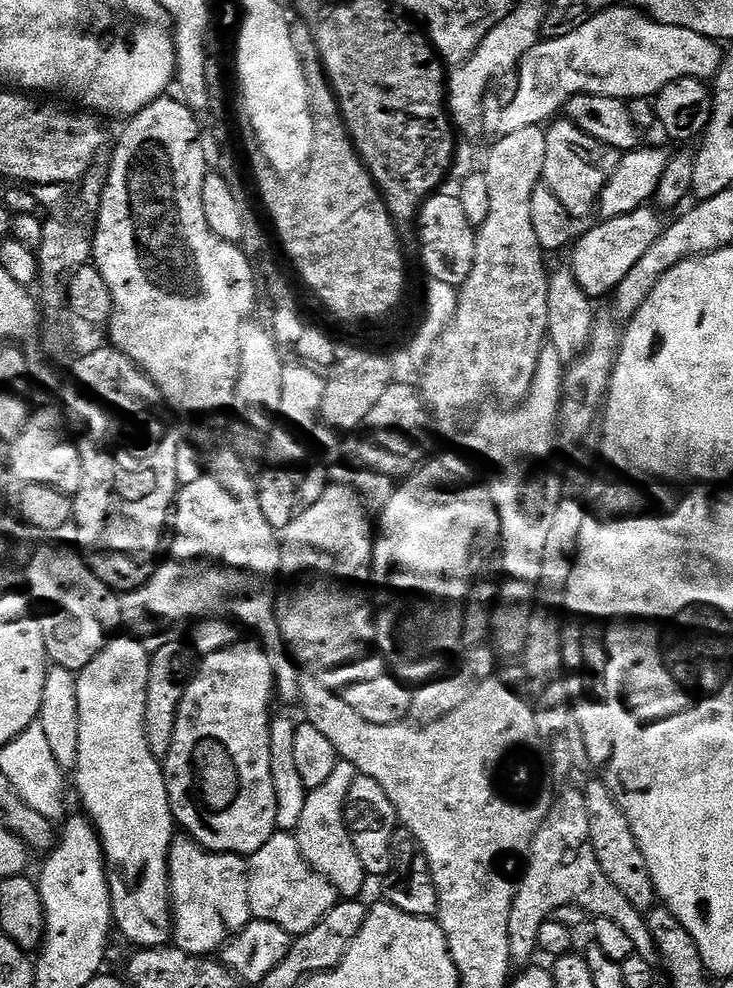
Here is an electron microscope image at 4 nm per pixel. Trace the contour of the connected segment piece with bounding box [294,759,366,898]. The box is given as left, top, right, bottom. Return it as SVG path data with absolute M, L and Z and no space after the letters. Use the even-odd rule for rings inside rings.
M337 759L334 771L327 781L309 791L302 819L294 833L298 850L302 850L302 858L306 858L312 869L322 874L322 878L326 878L326 882L330 882L330 886L334 886L334 890L344 898L359 897L364 888L364 880L366 881L364 867L358 859L358 850L354 850L354 842L350 842L350 830L344 821L346 794L350 794L350 786L354 786L357 775L353 764Z

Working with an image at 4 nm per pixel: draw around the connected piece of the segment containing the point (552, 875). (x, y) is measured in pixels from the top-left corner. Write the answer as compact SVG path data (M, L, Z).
M579 787L568 788L561 796L559 793L553 799L551 810L546 814L540 829L534 834L534 842L526 857L524 874L518 881L514 906L510 906L510 958L513 965L527 965L531 961L528 959L534 954L537 955L539 930L542 924L553 919L556 911L562 906L578 906L593 917L610 918L610 922L615 922L630 937L637 956L641 956L645 962L650 962L653 966L660 964L660 951L656 948L654 934L650 934L645 913L634 910L628 899L618 894L614 882L610 882L610 878L602 874L602 866L598 866L598 858L590 842L590 817L586 815L586 798Z

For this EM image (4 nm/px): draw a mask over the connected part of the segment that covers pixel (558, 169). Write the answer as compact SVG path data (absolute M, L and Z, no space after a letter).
M566 118L557 119L551 127L546 131L546 166L543 184L554 190L554 194L561 199L562 206L566 206L572 217L580 218L590 215L591 212L595 213L602 190L606 190L614 170L620 164L621 153L598 142Z

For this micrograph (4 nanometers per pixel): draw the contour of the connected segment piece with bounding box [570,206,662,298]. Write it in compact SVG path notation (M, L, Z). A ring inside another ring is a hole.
M645 206L613 220L601 219L600 224L594 225L581 240L579 237L575 241L571 249L573 252L570 267L578 278L578 284L582 286L582 290L586 290L588 296L599 298L607 292L608 295L615 293L622 278L626 278L626 274L630 274L632 267L642 259L642 254L646 254L646 250L650 250L650 246L658 242L662 231L659 214L661 215L655 207Z

